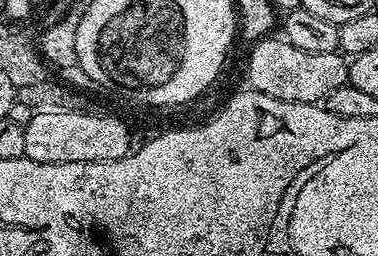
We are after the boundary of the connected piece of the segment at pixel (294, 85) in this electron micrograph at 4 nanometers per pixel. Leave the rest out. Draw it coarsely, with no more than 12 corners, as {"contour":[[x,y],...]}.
{"contour":[[253,42],[245,84],[317,105],[347,84],[341,52]]}

